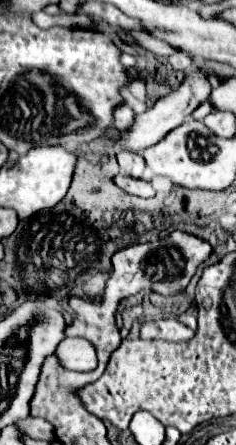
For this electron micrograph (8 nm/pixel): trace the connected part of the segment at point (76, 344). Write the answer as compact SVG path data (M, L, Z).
M65 337L61 345L57 345L55 355L63 369L87 372L97 367L95 347L83 337Z

